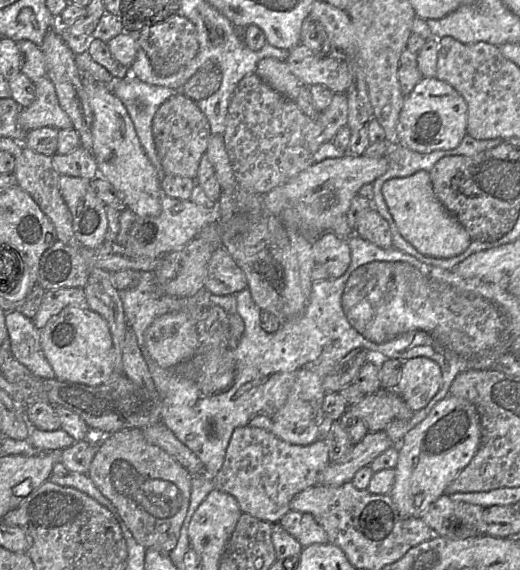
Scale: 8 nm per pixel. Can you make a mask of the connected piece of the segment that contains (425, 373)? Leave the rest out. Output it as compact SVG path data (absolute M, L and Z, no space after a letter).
M417 357L402 362L402 371L396 388L412 412L427 407L443 384L438 364L425 357Z

